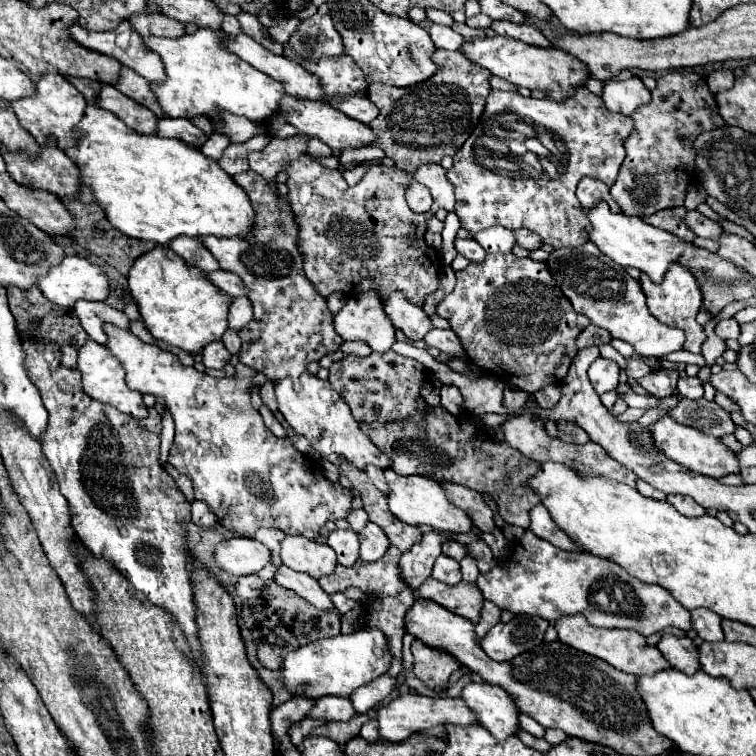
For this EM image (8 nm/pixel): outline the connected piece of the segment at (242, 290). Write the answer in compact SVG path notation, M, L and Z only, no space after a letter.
M222 269L212 271L212 273L206 273L206 275L208 275L208 279L210 279L210 283L212 283L212 285L216 285L220 291L228 293L230 297L246 295L246 287L242 285L242 281L240 281L240 277L238 277L238 275L228 273L228 271L222 271Z

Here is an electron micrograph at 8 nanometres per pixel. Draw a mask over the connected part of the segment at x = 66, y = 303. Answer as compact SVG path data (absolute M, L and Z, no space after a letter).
M64 257L62 263L38 277L36 287L48 301L60 307L72 307L78 299L104 301L108 297L106 275L82 257Z

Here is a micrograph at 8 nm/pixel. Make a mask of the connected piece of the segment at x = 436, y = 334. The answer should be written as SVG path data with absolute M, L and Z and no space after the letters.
M432 329L432 331L428 331L424 341L426 341L426 345L442 349L450 355L462 353L462 343L460 343L458 335L452 329Z

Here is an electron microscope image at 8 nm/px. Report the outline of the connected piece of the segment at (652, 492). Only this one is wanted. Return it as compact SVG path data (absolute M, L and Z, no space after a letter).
M638 479L638 481L636 481L636 489L638 489L642 495L646 495L646 497L652 497L652 499L666 499L666 493L654 489L654 487L648 485L644 479Z

